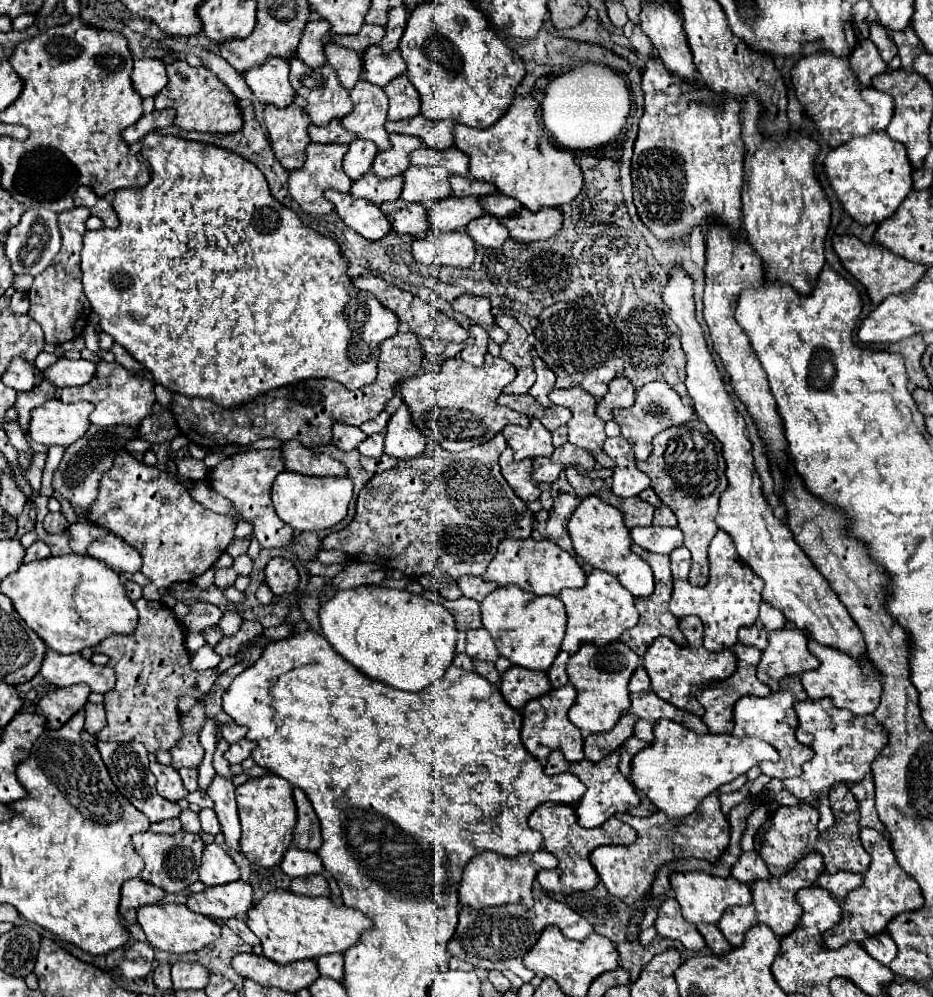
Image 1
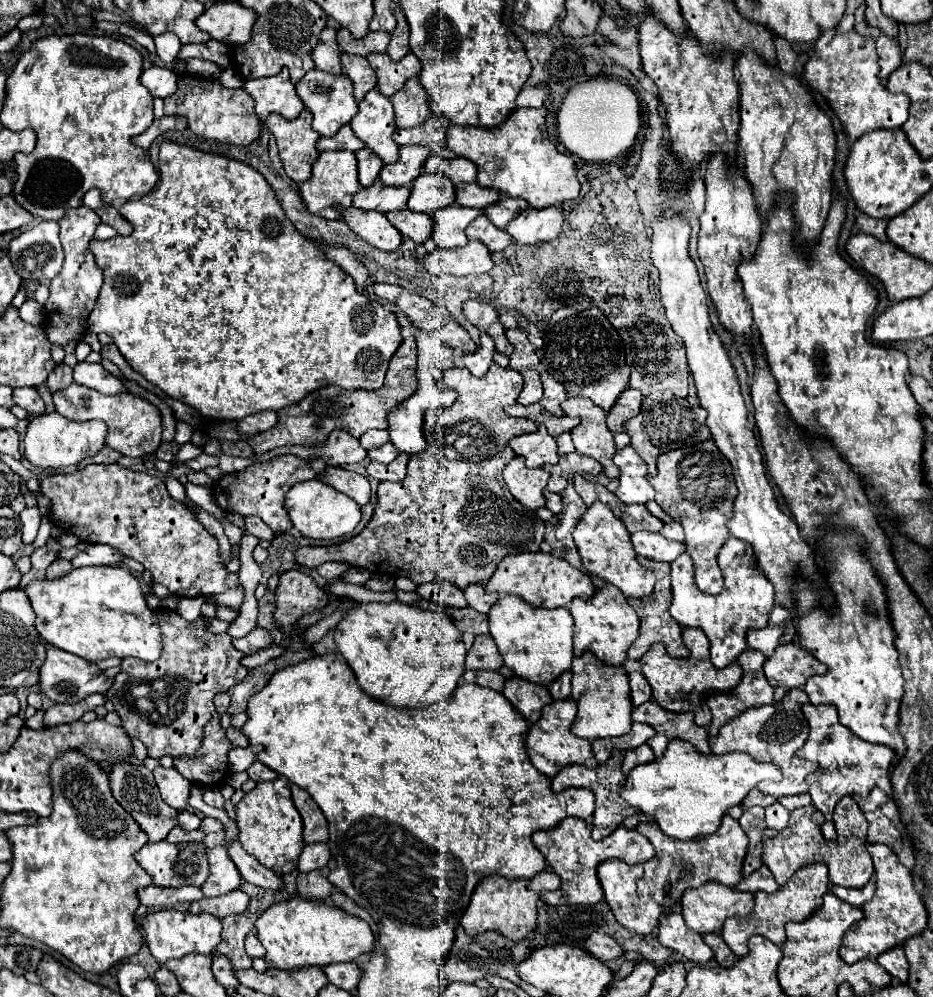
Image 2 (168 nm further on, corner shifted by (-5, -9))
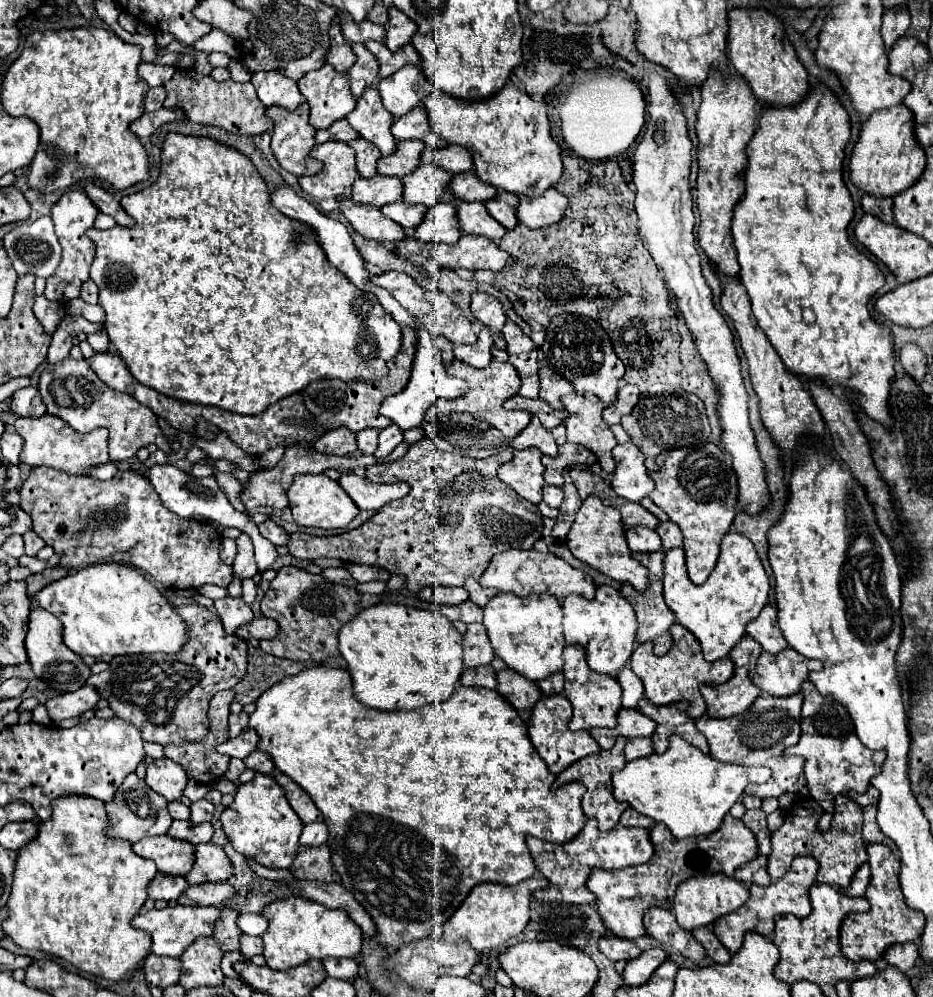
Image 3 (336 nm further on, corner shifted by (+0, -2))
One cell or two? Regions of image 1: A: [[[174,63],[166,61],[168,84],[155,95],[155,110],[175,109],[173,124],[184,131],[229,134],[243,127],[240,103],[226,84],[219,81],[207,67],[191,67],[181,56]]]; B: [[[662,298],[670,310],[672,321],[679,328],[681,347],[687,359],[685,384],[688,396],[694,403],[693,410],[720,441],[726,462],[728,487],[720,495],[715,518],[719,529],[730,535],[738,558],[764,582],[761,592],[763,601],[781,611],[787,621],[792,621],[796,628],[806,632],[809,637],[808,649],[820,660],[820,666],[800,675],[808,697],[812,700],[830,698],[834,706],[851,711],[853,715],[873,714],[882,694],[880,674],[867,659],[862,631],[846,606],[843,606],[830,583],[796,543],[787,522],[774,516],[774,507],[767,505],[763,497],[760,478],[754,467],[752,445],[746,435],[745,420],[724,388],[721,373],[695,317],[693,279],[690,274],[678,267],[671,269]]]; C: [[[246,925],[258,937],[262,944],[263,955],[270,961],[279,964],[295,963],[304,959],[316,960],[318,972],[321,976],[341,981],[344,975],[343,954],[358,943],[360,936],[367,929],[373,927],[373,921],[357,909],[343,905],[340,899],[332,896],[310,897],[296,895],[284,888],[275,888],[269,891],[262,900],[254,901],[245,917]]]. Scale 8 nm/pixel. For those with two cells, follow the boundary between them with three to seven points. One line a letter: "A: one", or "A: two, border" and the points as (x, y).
A: one
B: two, border (809, 640), (815, 640), (826, 646), (842, 650), (855, 660), (860, 661), (866, 658)
C: two, border (342, 954), (321, 954), (315, 959)

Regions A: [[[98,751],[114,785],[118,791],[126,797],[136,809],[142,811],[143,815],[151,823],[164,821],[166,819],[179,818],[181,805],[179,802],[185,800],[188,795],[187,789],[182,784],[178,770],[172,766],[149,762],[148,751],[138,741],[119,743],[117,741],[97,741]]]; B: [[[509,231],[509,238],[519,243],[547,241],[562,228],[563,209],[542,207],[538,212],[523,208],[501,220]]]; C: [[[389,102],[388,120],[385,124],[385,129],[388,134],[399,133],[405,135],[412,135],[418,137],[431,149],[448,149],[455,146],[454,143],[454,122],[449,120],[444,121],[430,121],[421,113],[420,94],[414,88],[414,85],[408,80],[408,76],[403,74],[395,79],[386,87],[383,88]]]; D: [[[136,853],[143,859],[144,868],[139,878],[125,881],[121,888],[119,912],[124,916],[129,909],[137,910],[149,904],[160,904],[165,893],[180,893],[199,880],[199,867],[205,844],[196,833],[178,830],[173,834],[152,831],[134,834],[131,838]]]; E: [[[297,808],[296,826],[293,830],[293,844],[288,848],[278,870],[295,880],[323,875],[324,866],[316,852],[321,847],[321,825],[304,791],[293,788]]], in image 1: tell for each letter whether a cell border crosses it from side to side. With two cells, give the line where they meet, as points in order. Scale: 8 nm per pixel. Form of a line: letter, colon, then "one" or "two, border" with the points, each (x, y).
A: two, border (149, 762), (148, 768), (156, 779), (156, 791), (162, 797), (178, 802)
B: one
C: two, border (420, 113), (401, 120), (388, 120)
D: two, border (138, 878), (158, 886), (165, 892)
E: two, border (292, 844), (302, 850), (315, 852)

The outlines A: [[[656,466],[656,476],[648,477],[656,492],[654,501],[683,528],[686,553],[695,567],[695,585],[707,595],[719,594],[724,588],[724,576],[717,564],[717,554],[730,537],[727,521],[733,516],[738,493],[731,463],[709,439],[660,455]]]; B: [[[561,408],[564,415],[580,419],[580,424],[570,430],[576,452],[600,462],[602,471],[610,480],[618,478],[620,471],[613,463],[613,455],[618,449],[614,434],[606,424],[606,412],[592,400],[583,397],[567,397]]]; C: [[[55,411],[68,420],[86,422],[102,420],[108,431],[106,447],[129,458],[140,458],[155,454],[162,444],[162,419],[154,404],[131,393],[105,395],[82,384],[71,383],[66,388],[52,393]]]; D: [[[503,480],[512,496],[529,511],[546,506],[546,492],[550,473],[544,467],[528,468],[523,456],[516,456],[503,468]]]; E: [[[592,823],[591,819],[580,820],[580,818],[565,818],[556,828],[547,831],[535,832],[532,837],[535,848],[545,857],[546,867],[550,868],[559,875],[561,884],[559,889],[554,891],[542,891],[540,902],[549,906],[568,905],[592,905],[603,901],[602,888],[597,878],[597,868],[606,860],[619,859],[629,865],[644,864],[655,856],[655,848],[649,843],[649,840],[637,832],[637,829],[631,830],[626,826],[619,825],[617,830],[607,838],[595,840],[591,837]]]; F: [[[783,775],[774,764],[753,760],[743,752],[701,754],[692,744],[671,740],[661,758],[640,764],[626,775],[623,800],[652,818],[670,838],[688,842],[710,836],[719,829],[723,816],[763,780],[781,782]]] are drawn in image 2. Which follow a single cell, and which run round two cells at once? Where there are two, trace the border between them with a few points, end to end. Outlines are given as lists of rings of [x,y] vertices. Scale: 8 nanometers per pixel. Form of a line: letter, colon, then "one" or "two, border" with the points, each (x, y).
A: one
B: one
C: one
D: one
E: one
F: one

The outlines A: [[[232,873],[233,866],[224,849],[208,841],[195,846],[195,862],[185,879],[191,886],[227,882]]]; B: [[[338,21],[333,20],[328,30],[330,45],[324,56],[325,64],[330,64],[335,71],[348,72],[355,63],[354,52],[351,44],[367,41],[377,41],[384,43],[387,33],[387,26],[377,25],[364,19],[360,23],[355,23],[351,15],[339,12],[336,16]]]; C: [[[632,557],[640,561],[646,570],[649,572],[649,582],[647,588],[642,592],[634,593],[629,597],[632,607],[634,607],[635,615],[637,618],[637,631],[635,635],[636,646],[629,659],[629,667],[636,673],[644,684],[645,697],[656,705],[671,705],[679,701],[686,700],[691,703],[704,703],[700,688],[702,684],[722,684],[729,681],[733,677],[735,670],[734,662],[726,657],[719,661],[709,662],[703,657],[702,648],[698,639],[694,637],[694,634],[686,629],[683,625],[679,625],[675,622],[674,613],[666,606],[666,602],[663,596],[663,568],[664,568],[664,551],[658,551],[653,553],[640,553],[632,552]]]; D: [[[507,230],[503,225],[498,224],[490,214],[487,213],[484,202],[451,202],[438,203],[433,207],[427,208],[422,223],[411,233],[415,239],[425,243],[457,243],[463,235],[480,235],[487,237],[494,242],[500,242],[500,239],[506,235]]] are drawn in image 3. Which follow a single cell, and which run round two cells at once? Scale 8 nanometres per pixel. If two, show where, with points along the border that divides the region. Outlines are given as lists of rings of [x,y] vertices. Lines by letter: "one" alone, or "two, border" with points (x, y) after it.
A: one
B: two, border (338, 21), (341, 35), (346, 41), (351, 43)
C: two, border (675, 623), (669, 629), (672, 644), (664, 654), (655, 653), (650, 641), (636, 644)
D: two, border (457, 202), (457, 223), (462, 233)

